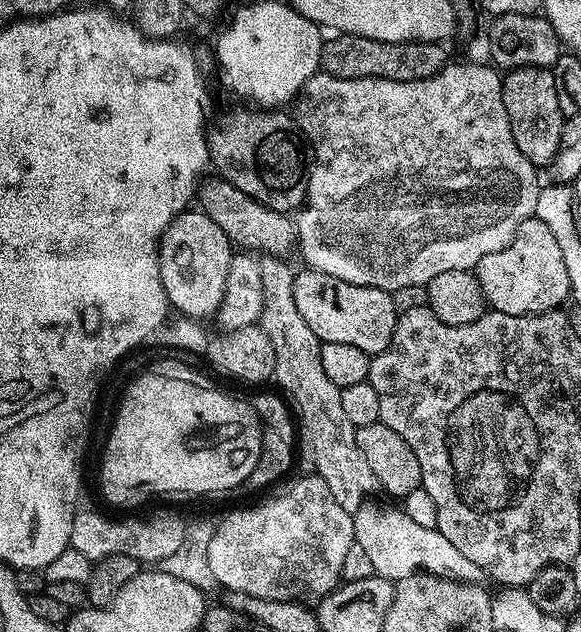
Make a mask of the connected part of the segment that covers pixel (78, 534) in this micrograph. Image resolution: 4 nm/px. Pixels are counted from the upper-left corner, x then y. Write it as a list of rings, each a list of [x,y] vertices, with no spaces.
[[[79,509],[72,520],[72,536],[70,537],[69,549],[76,552],[84,552],[92,560],[106,558],[112,554],[123,554],[132,556],[139,564],[160,564],[166,558],[180,548],[180,540],[186,535],[187,523],[181,522],[178,518],[173,518],[170,514],[158,514],[155,518],[122,518],[117,522],[114,518],[105,518],[102,514],[97,514],[94,510]]]

